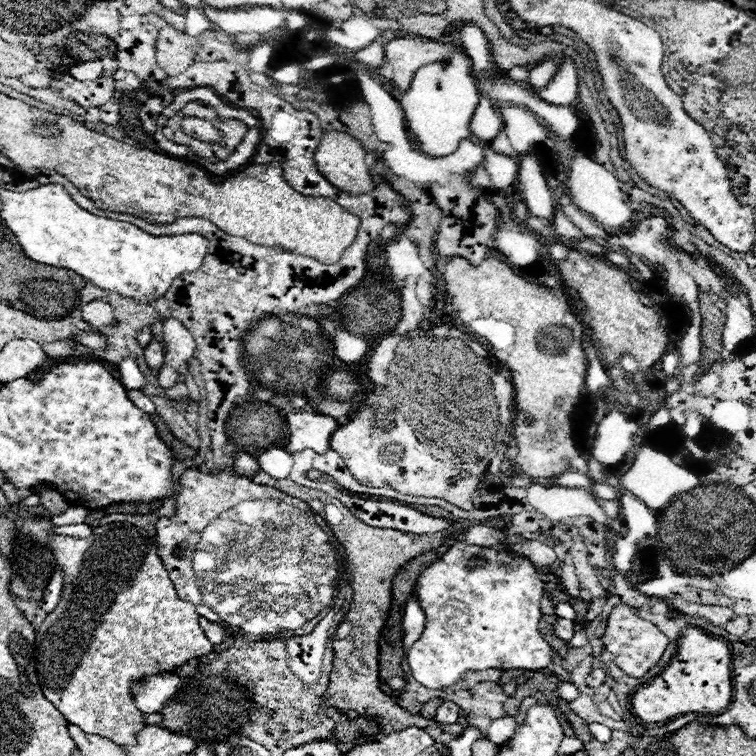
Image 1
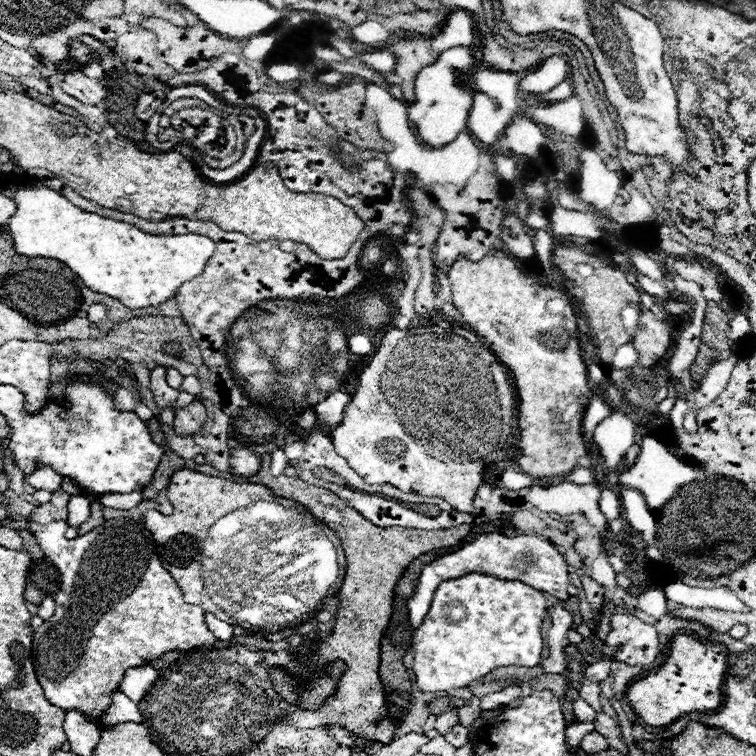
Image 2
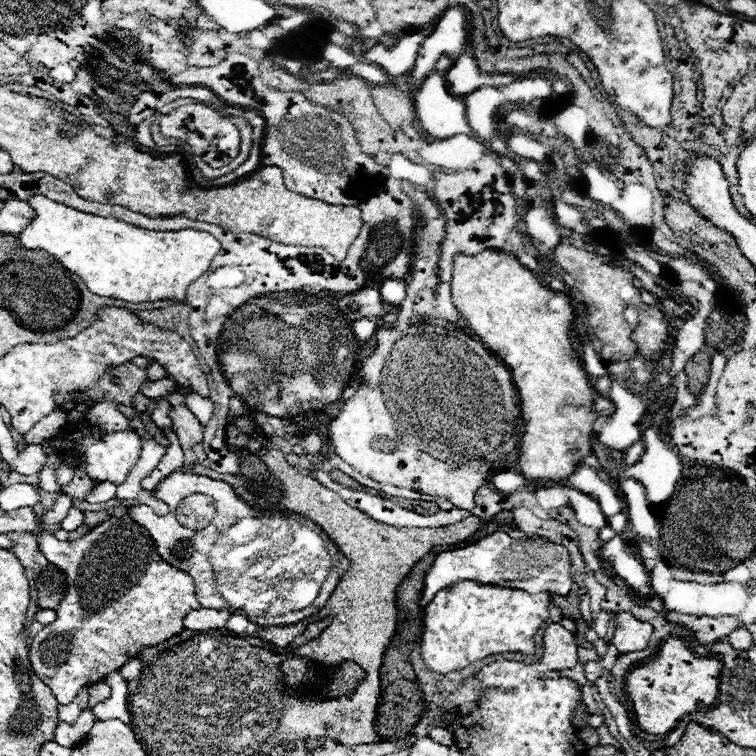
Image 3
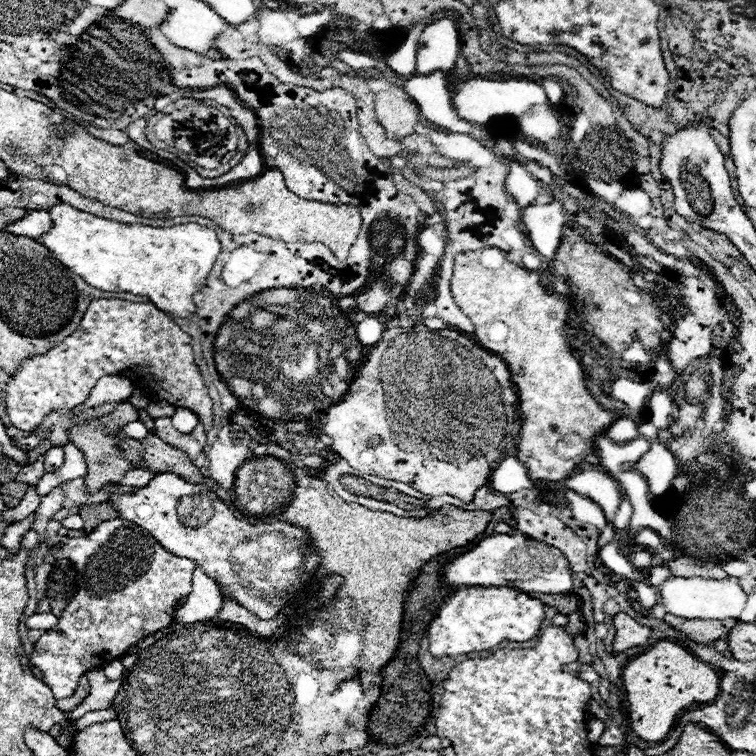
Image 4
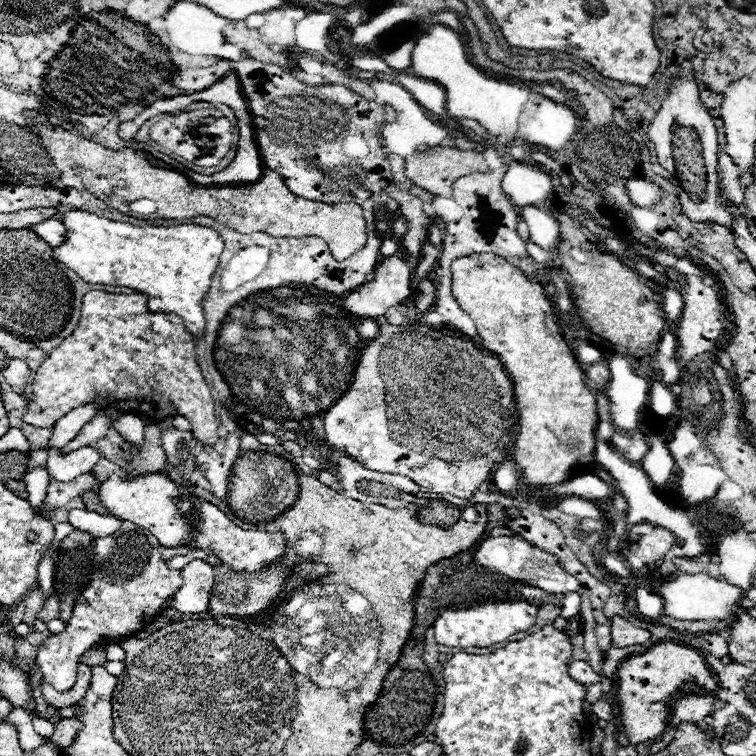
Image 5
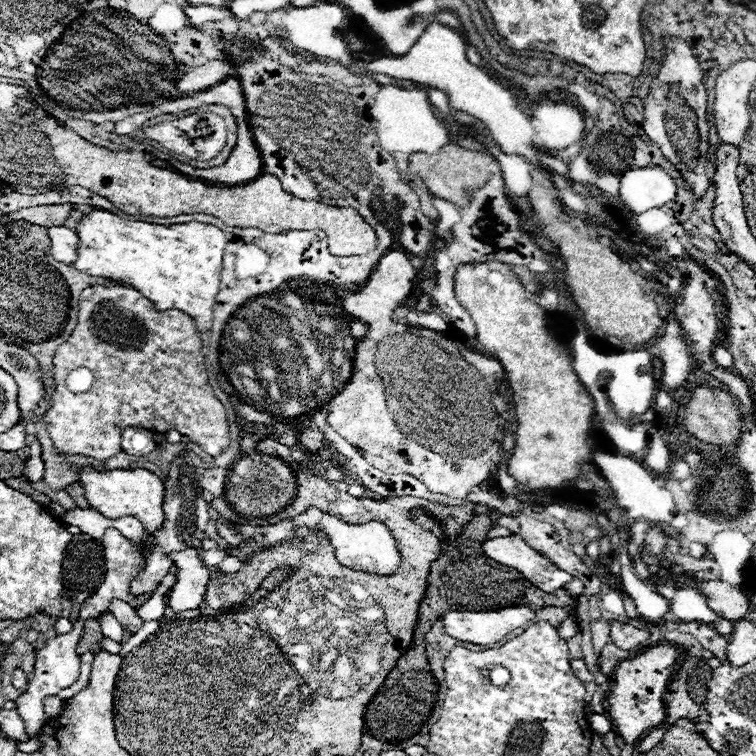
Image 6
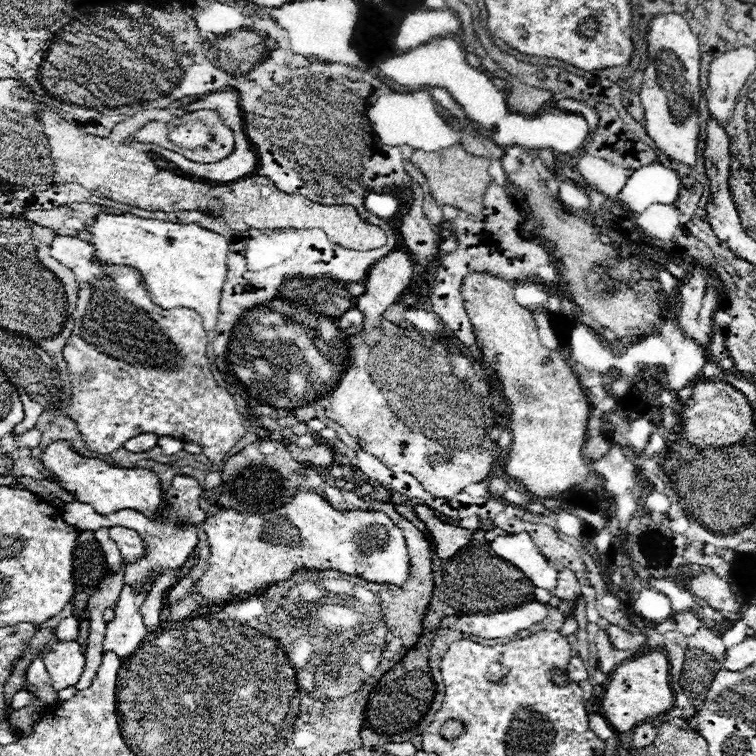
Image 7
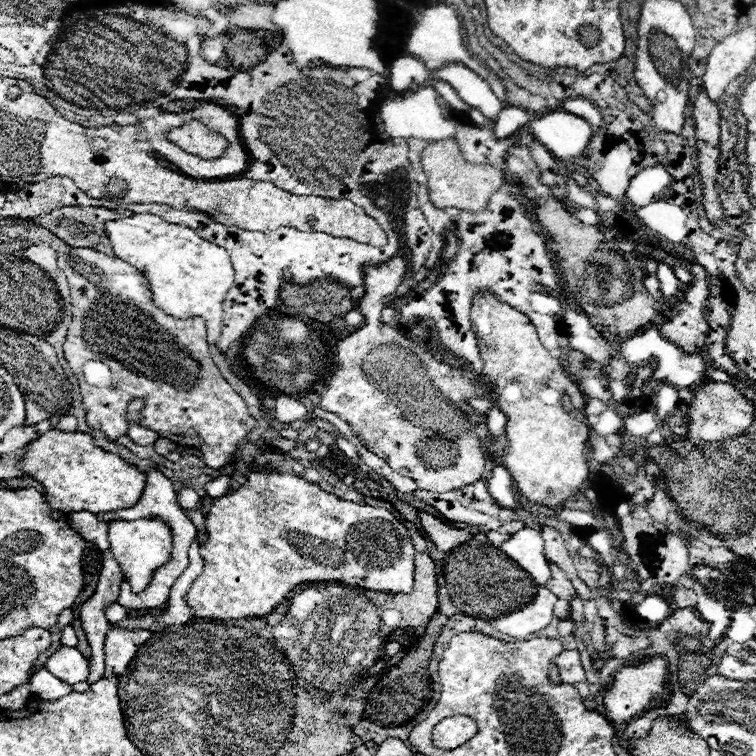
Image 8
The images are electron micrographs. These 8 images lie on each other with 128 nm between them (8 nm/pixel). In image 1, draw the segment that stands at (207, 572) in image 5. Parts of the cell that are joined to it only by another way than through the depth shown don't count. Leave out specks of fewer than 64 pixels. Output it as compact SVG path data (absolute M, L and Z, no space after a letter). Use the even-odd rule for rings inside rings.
M200 618L200 624L202 624L202 630L206 632L206 638L212 644L222 644L226 640L226 634L224 634L224 630L218 624L214 624L214 622L206 620L206 618Z

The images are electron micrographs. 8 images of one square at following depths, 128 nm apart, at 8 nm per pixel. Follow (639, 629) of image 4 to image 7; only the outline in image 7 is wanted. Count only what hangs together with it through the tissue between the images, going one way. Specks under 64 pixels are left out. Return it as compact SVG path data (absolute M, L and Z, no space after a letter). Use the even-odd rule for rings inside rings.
M610 624L606 628L608 636L610 636L610 642L614 648L618 650L638 650L644 642L646 642L646 636L644 634L632 634L632 632L626 632L622 630L620 626L616 624Z

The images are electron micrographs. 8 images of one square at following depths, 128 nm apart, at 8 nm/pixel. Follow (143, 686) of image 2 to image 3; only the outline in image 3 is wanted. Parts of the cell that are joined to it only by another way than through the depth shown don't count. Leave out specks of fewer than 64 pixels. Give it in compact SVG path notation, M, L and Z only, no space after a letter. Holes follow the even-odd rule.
M134 658L134 660L130 660L130 664L126 662L124 664L124 680L126 682L132 682L134 678L138 678L140 676L140 672L144 670L144 664L142 662L138 662L138 658Z

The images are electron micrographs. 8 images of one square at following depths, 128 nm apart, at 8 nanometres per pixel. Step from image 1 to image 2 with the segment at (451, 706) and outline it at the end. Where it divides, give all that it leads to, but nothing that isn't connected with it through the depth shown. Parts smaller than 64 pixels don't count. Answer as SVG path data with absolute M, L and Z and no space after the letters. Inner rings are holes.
M446 710L446 712L436 716L436 730L440 734L446 734L456 724L458 724L458 712L456 710Z

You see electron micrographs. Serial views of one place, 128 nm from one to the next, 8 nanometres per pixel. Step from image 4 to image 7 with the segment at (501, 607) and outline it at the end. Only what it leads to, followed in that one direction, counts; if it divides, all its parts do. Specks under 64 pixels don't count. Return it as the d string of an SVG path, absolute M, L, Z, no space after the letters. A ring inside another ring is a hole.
M532 600L528 604L522 604L520 608L506 610L506 612L462 614L456 618L456 628L462 630L464 634L496 640L496 638L506 638L510 634L516 634L518 630L530 628L532 624L538 624L544 618L546 618L546 604Z

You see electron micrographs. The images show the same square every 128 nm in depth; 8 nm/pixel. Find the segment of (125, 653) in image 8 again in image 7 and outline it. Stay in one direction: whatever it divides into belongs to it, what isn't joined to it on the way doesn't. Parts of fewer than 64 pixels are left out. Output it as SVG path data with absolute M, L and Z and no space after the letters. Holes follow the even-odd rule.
M144 582L142 592L136 594L134 586L124 584L116 616L114 620L106 626L106 640L104 640L104 652L112 650L124 660L130 652L136 650L136 646L142 642L142 638L148 634L142 622L140 606L146 600L146 594L150 592L152 582Z

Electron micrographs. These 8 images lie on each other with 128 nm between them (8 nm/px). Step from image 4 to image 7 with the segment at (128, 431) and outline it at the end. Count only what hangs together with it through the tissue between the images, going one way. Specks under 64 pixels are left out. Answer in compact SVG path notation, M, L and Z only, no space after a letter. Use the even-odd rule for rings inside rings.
M138 434L138 436L130 438L124 444L124 448L128 452L148 452L148 450L152 450L156 446L156 440L158 440L158 436L154 436L154 434Z

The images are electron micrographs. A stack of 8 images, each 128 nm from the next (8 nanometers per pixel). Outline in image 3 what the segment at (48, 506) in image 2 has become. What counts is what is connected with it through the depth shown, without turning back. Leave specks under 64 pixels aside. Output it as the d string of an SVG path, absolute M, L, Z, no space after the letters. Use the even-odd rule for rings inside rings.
M98 484L98 488L92 488L86 496L86 502L96 504L96 502L106 502L116 494L116 486L114 484ZM61 493L52 509L46 511L42 516L42 521L47 524L60 524L67 516L72 506L72 497Z

